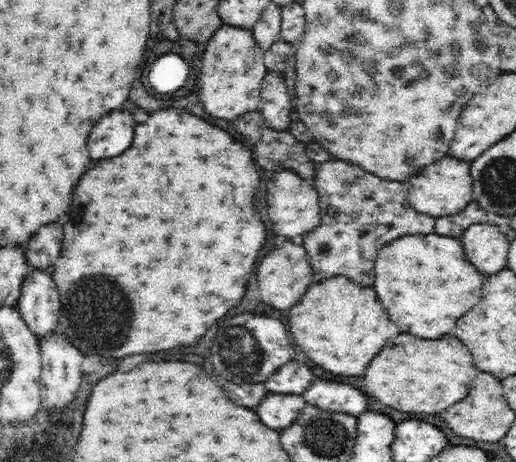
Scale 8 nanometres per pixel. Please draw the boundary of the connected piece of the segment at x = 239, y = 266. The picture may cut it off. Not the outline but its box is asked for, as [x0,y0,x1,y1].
[51,109,265,359]

